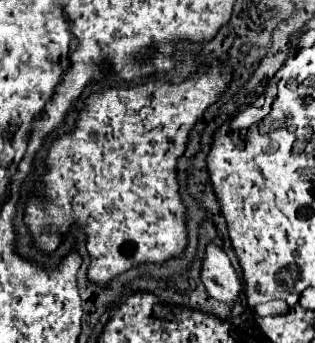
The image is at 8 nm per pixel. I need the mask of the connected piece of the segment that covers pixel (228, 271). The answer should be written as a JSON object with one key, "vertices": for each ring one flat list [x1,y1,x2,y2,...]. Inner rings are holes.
{"vertices":[[208,243,204,253,206,253,206,257,200,267,200,279,206,287,206,291,216,301,232,303,238,297,242,285,240,285,240,279,232,267,228,255,216,243]]}

